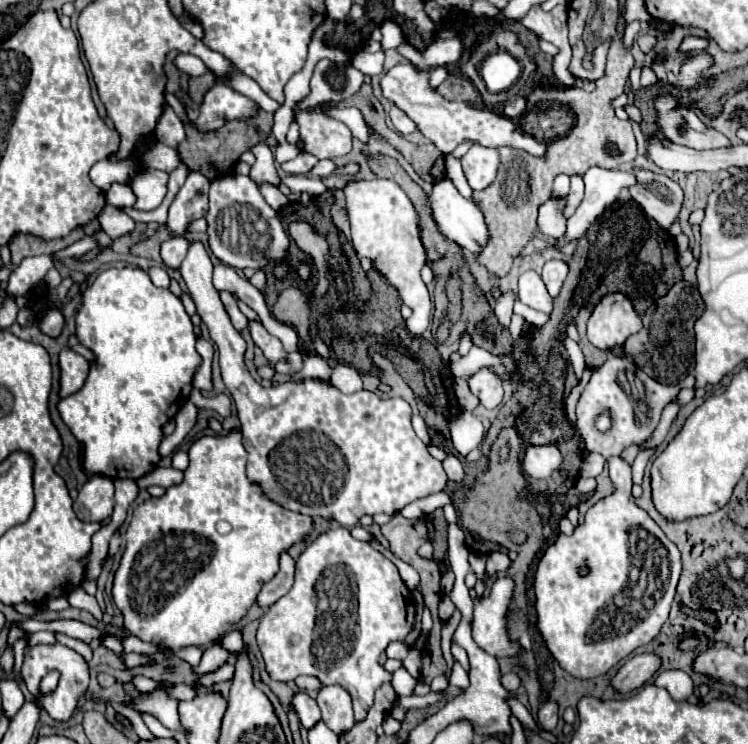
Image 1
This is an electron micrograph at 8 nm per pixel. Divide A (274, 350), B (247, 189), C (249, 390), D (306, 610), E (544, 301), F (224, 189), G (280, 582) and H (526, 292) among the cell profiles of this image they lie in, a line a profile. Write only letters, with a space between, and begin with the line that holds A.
A
B F
C
D
E H
G

